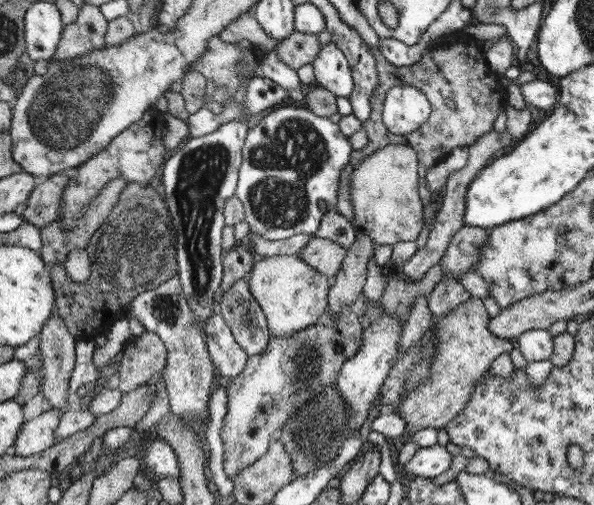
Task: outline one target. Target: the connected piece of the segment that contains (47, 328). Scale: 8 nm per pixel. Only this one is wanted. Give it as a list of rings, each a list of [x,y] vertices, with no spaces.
[[[54,310],[50,320],[44,324],[42,332],[40,332],[40,372],[42,372],[42,390],[44,390],[44,398],[50,402],[52,410],[58,412],[66,412],[68,410],[68,396],[70,396],[70,376],[76,364],[76,336],[68,334],[68,328],[64,326],[64,320],[60,318],[60,314]]]

